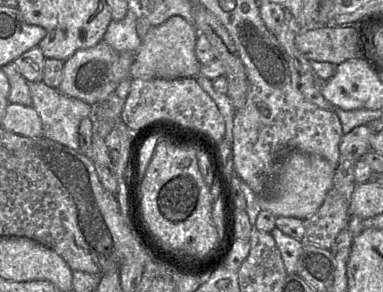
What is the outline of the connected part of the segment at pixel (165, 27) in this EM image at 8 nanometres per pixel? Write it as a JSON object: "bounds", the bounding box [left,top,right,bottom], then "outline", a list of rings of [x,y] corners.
{"bounds":[129,16,225,80],"outline":[[[172,16],[157,26],[151,26],[142,38],[140,48],[134,53],[134,61],[129,68],[129,78],[133,79],[177,79],[203,76],[210,80],[225,76],[225,67],[217,59],[201,64],[195,55],[197,32],[194,26],[180,16]]]}

